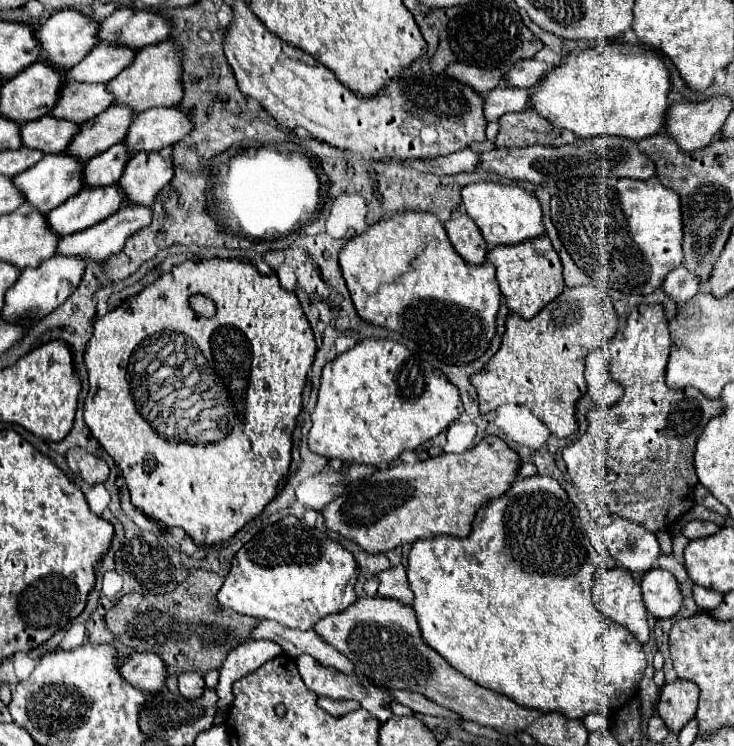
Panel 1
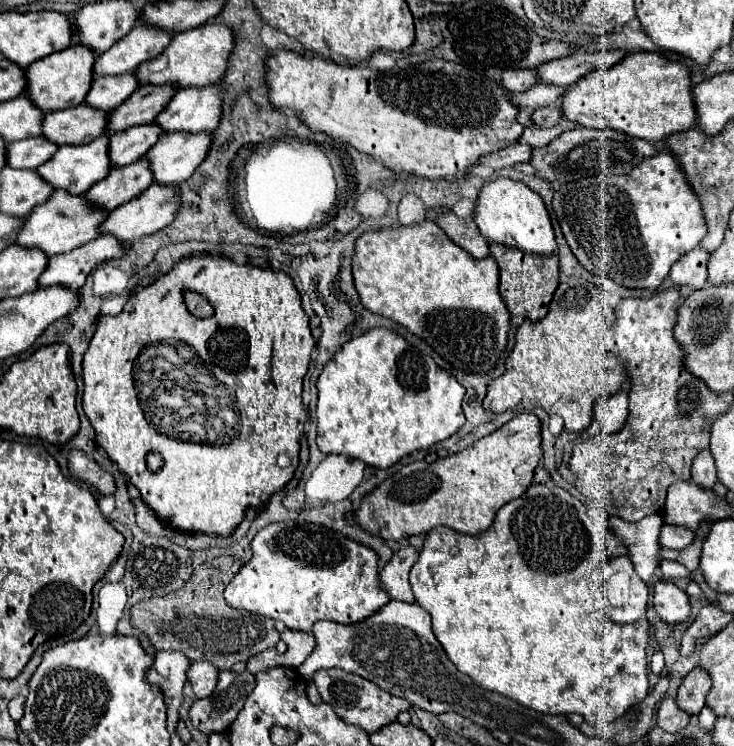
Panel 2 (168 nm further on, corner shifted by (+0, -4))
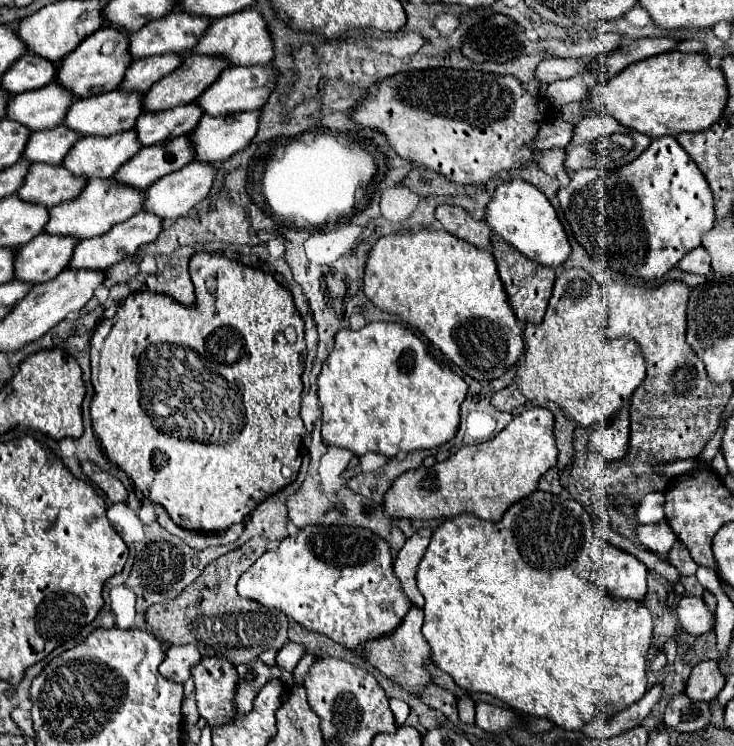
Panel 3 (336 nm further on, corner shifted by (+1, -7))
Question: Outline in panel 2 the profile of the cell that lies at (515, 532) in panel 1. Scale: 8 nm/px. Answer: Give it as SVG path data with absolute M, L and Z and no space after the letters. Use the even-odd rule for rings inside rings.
M531 484L519 498L507 502L495 516L493 524L487 528L487 532L481 532L479 536L467 536L457 534L445 526L439 526L431 530L423 546L419 550L419 560L411 568L411 590L415 594L417 604L431 614L433 622L433 634L445 648L447 658L457 666L459 672L473 678L479 686L491 692L499 692L531 710L543 712L543 714L581 714L587 724L605 726L619 716L623 716L631 706L639 704L647 696L647 638L649 638L649 622L647 618L641 618L635 624L615 624L607 616L603 616L603 610L595 604L591 590L589 590L589 578L591 573L591 560L603 560L605 554L605 540L597 526L591 522L591 518L585 512L585 504L573 498L563 488L549 488L547 484Z

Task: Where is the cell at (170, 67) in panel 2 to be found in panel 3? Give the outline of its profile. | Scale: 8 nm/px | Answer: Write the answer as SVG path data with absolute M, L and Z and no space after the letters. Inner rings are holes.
M250 7L250 9L212 21L206 35L200 37L198 45L190 53L184 53L184 55L192 55L192 53L220 55L220 57L226 57L230 65L266 65L274 59L274 41L270 37L270 31L266 29L266 21L262 13Z

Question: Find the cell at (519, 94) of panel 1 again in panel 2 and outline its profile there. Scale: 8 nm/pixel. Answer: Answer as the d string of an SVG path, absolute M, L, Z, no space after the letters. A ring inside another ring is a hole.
M535 84L535 86L531 86L531 90L525 90L525 94L513 94L511 104L515 104L517 108L537 110L539 106L555 104L563 92L565 92L565 88L561 88L561 86Z

